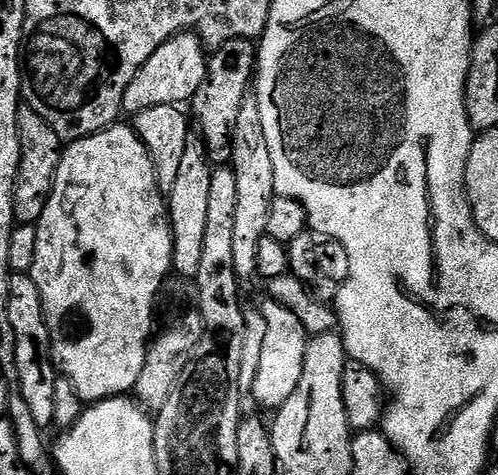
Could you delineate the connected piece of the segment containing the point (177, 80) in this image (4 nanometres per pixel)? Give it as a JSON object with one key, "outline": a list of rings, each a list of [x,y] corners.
{"outline":[[[183,32],[175,38],[170,38],[136,72],[132,84],[128,84],[128,92],[124,92],[122,109],[127,115],[133,116],[148,108],[157,106],[178,106],[182,102],[189,103],[194,94],[204,84],[206,67],[208,65],[208,50],[203,46],[197,33]]]}

